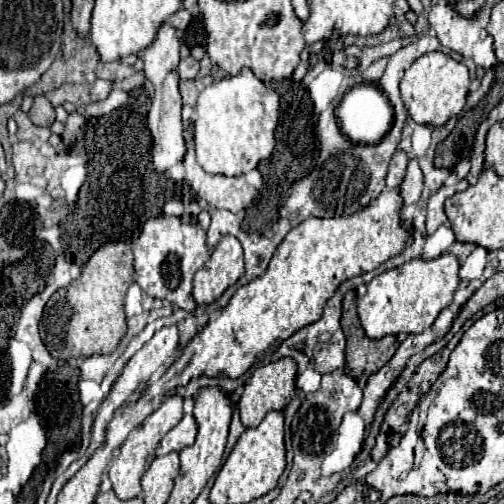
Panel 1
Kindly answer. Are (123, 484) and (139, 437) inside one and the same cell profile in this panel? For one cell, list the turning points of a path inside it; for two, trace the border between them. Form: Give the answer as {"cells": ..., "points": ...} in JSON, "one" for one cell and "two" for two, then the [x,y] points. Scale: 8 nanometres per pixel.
{"cells":"one","points":[[128,449]]}

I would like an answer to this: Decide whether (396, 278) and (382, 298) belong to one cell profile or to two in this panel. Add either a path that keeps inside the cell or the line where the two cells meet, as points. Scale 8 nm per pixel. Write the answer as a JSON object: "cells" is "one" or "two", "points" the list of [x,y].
{"cells":"one","points":[[381,297]]}

